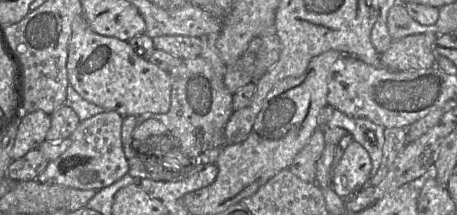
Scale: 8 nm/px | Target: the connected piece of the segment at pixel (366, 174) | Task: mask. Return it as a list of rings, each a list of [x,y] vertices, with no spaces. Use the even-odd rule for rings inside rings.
[[[355,140],[345,150],[332,171],[332,187],[344,199],[351,198],[369,184],[372,162],[368,152]]]

